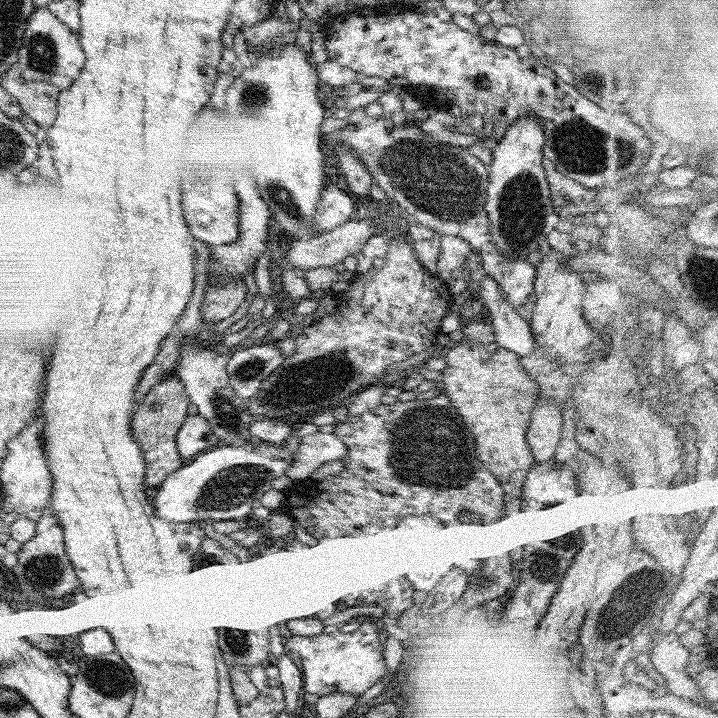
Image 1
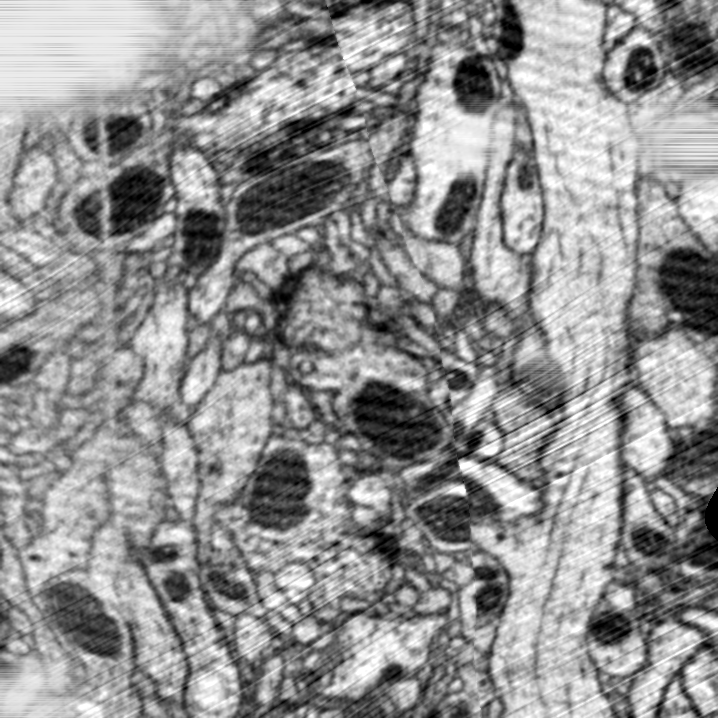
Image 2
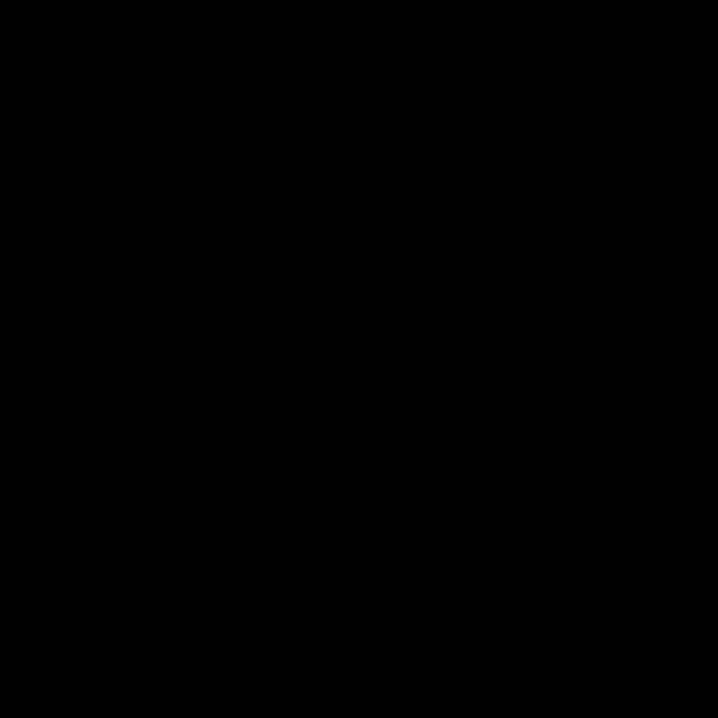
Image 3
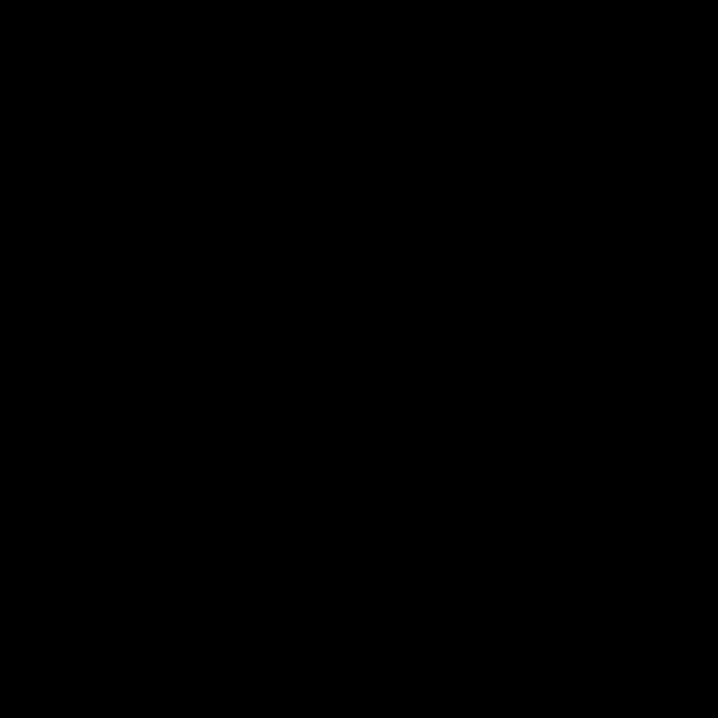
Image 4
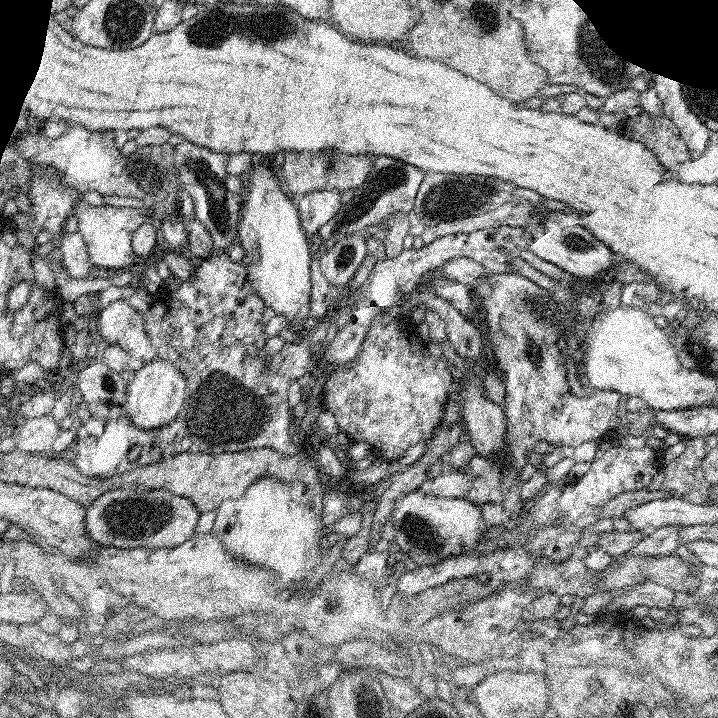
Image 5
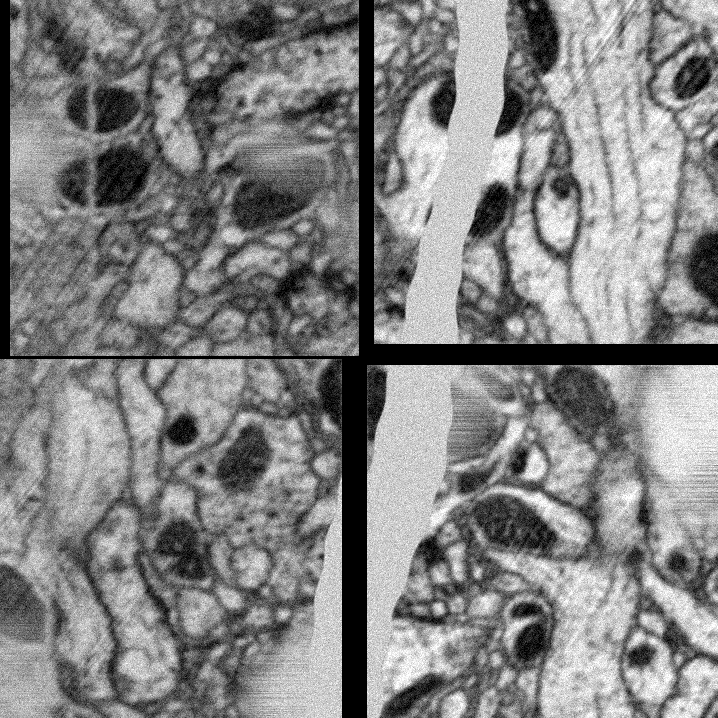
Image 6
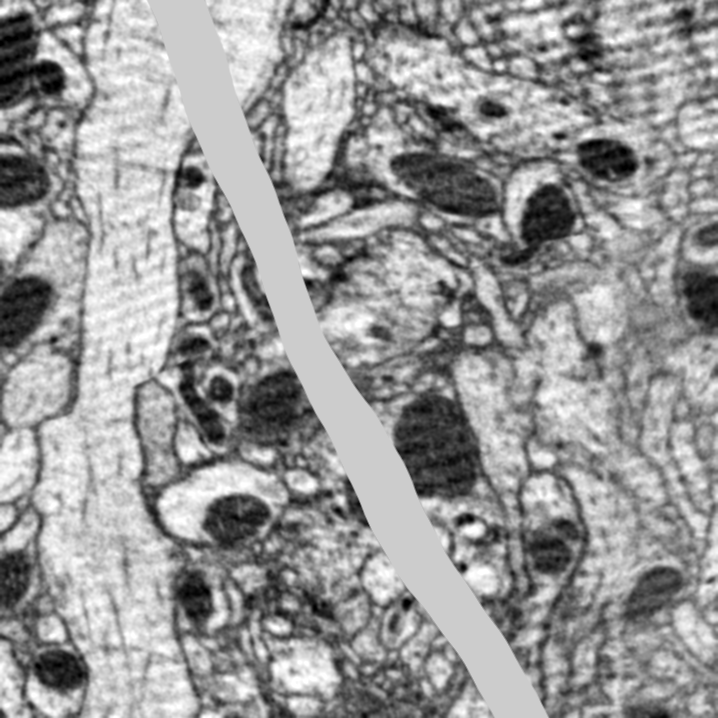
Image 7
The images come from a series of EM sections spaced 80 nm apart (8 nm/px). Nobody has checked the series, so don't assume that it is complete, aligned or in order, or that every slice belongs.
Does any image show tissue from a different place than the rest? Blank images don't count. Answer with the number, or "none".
none

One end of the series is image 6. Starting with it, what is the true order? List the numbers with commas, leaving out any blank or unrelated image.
6, 2, 1, 7, 5

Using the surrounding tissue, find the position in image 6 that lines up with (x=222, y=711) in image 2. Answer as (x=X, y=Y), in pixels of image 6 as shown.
(x=160, y=692)

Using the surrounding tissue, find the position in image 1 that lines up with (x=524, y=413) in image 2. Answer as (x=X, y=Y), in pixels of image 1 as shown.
(x=155, y=418)

